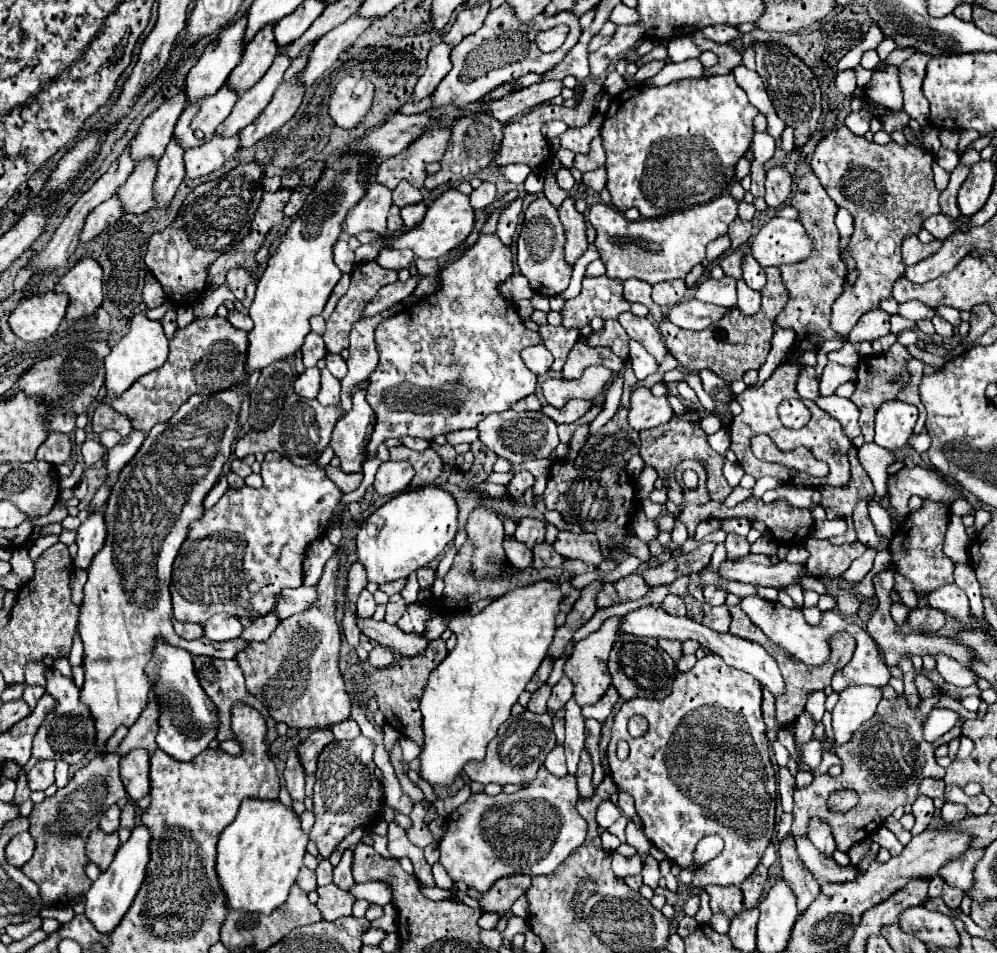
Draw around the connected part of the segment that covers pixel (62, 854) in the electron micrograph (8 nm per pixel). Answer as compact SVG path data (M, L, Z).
M149 702L145 712L141 712L137 724L129 728L129 734L123 738L115 752L107 752L105 756L95 756L85 768L77 770L69 784L57 790L55 796L45 798L41 804L33 806L29 814L31 830L29 834L35 838L35 854L21 868L31 880L35 880L41 888L41 896L45 906L67 906L75 896L87 894L91 888L91 880L85 876L83 866L89 862L85 856L85 840L93 828L99 826L105 810L115 804L119 798L125 798L127 792L119 778L119 758L129 754L135 748L143 748L149 754L157 750L155 734L157 734L157 718L159 706L157 702Z

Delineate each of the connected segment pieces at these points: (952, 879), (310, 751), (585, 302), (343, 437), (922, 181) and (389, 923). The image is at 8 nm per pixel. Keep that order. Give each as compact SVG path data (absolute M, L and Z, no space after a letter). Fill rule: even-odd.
M969 848L965 854L961 854L959 858L955 858L953 864L949 864L949 866L943 864L939 868L937 876L941 876L947 884L951 884L955 888L961 888L965 892L965 890L969 890L969 884L973 882L971 880L971 870L975 866L975 858L979 858L979 856L981 856L981 850Z
M317 728L315 732L311 732L299 746L299 758L301 758L301 764L305 768L307 774L315 774L315 768L317 768L317 758L319 754L323 752L323 748L327 744L335 742L335 736L331 732L331 728Z
M587 276L583 280L581 294L577 298L565 300L561 308L561 324L565 328L583 328L591 318L601 316L603 320L613 320L621 312L627 312L631 302L623 296L623 282L609 280L609 276Z
M355 390L351 400L353 408L337 420L329 442L335 456L341 460L343 472L359 472L363 468L365 446L369 444L375 424L375 412L365 400L365 390Z
M847 126L831 130L817 144L813 158L811 158L811 170L817 174L823 188L837 202L837 206L847 208L855 218L855 232L851 236L847 254L853 256L853 260L857 262L859 276L857 276L855 286L845 284L843 294L833 304L831 324L833 324L833 332L837 332L839 336L847 336L849 330L857 324L861 314L869 312L871 308L877 308L881 298L891 296L891 288L895 280L901 278L905 272L905 262L901 260L903 238L911 234L919 234L921 222L933 214L939 214L939 194L941 192L935 188L931 164L933 164L933 154L927 152L923 146L915 146L911 142L907 142L905 146L899 146L895 142L879 146L867 140L865 136L853 134Z
M393 904L383 906L383 910L385 910L385 914L379 920L373 920L371 926L381 928L385 932L397 932L397 910L393 908Z

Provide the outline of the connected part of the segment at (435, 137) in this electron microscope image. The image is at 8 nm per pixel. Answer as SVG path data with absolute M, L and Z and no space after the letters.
M431 126L429 132L421 134L405 152L385 158L379 164L375 182L393 190L401 180L407 180L415 188L423 188L427 178L425 166L441 160L449 142L449 128Z

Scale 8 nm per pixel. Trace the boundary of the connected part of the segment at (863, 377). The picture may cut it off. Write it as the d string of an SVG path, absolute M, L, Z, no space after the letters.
M893 344L889 348L889 352L881 354L881 356L863 356L859 360L857 366L857 390L851 396L851 402L859 408L859 422L861 422L861 430L863 430L863 438L865 442L873 442L873 416L877 412L877 408L887 402L887 400L895 400L897 392L901 390L903 380L909 380L909 374L905 370L905 362L909 358L909 352L905 346L901 344Z

